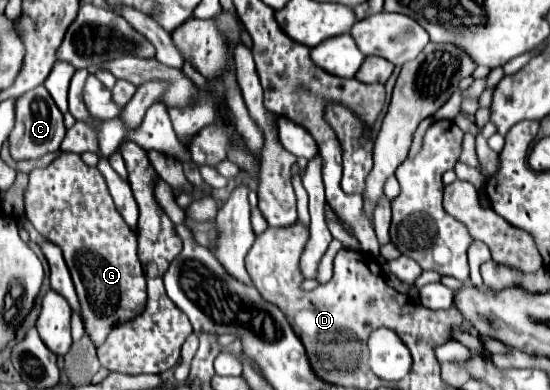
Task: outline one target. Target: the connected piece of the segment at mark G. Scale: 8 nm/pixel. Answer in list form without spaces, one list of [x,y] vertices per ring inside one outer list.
[[[62,153],[46,169],[34,169],[24,191],[24,203],[28,221],[62,249],[80,301],[86,335],[94,347],[100,347],[112,327],[134,319],[146,307],[146,275],[136,255],[136,233],[116,211],[102,173],[88,167],[76,153]]]

